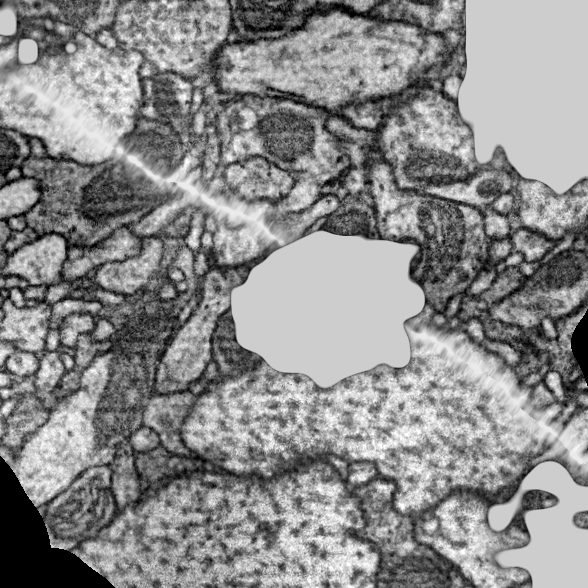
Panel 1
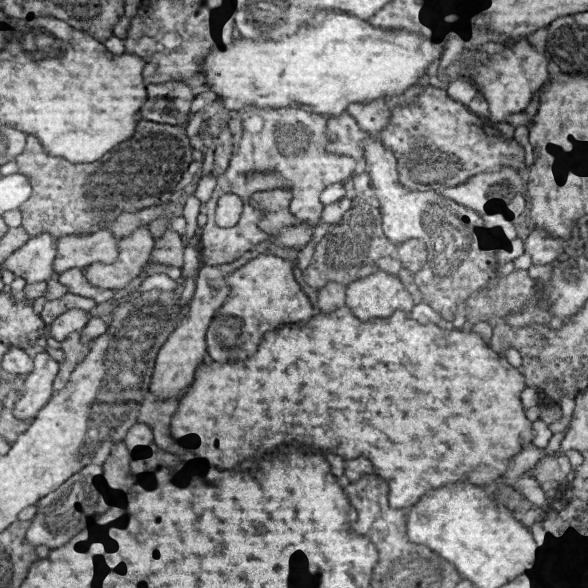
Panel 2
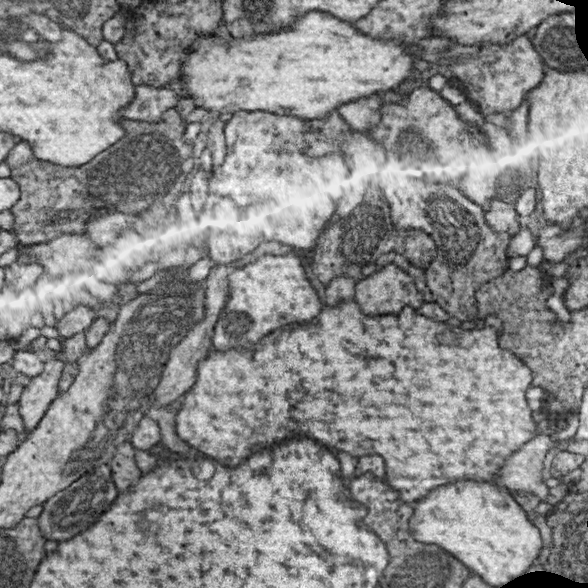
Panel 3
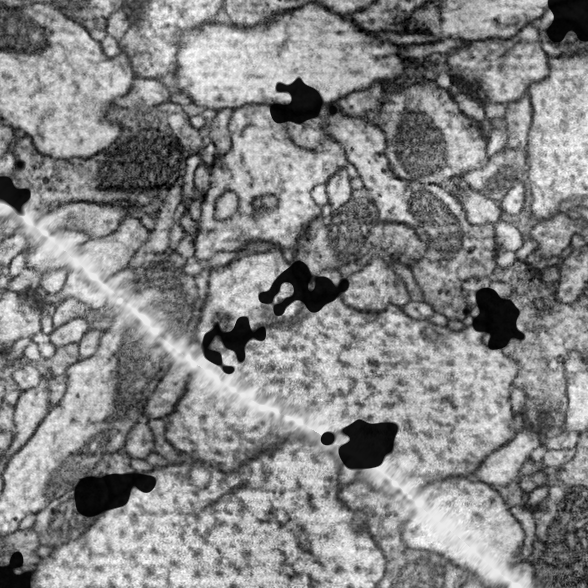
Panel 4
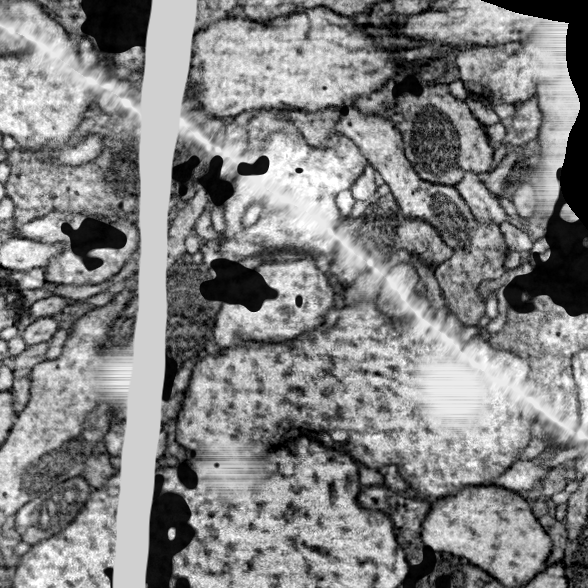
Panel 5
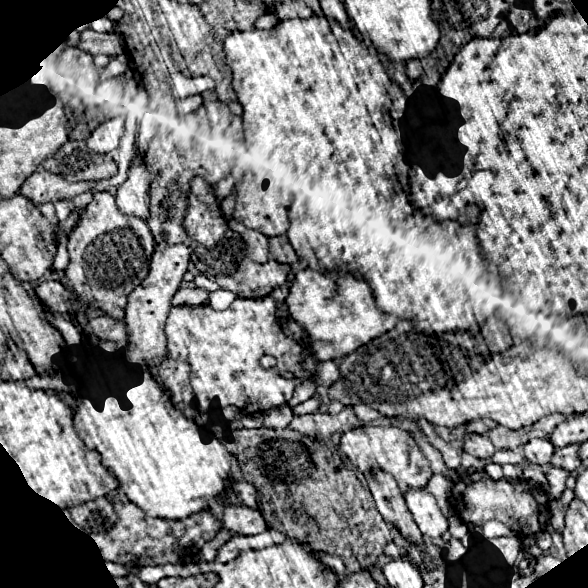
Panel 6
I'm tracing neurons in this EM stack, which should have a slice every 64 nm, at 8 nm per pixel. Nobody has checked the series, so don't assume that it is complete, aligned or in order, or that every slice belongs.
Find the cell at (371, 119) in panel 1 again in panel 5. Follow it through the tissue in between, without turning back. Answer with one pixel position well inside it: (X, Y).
(383, 100)

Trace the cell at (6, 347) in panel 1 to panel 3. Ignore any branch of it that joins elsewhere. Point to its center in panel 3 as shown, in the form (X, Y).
(0, 352)

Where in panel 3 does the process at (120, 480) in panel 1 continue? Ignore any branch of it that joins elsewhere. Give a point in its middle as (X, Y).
(125, 470)

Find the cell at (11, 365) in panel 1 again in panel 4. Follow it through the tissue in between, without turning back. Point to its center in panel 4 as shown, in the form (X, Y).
(27, 377)

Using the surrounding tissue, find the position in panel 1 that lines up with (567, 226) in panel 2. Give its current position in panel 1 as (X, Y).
(561, 222)

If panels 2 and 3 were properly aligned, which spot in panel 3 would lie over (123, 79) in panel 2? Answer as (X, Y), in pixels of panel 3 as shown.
(114, 82)

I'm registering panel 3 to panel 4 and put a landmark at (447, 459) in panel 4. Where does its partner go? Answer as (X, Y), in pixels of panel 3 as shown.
(462, 461)

